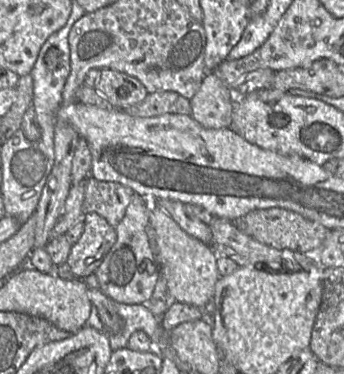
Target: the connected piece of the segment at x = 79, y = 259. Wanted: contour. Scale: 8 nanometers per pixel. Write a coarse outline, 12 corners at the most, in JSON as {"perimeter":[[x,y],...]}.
{"perimeter":[[97,213],[84,230],[66,264],[76,278],[94,274],[117,239]]}

